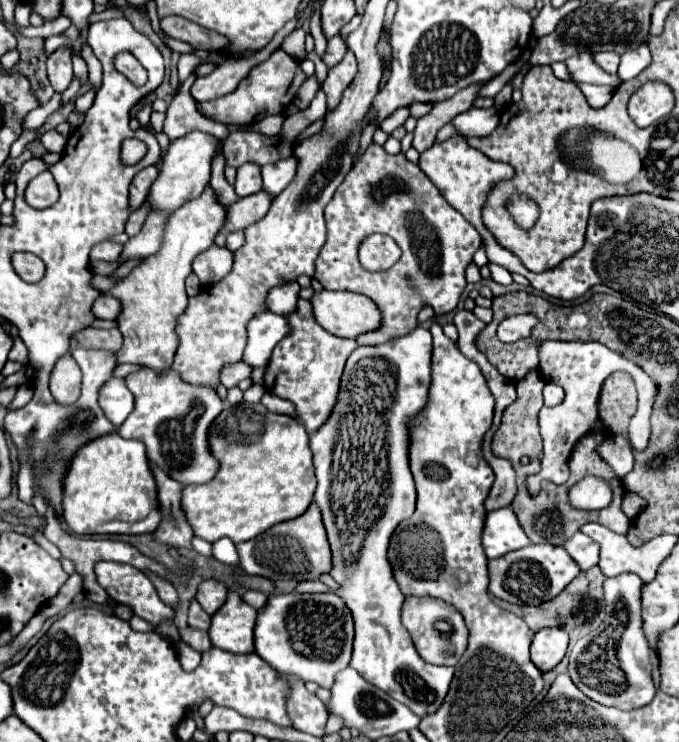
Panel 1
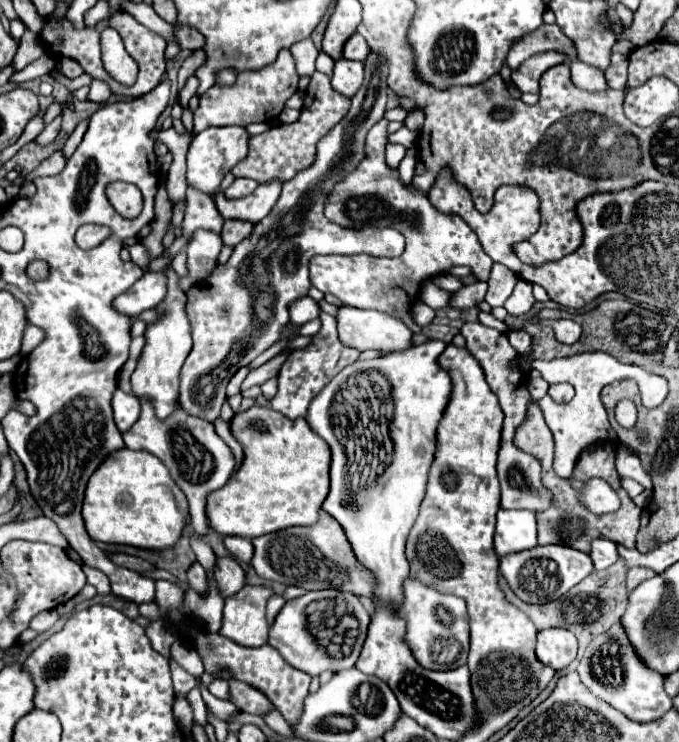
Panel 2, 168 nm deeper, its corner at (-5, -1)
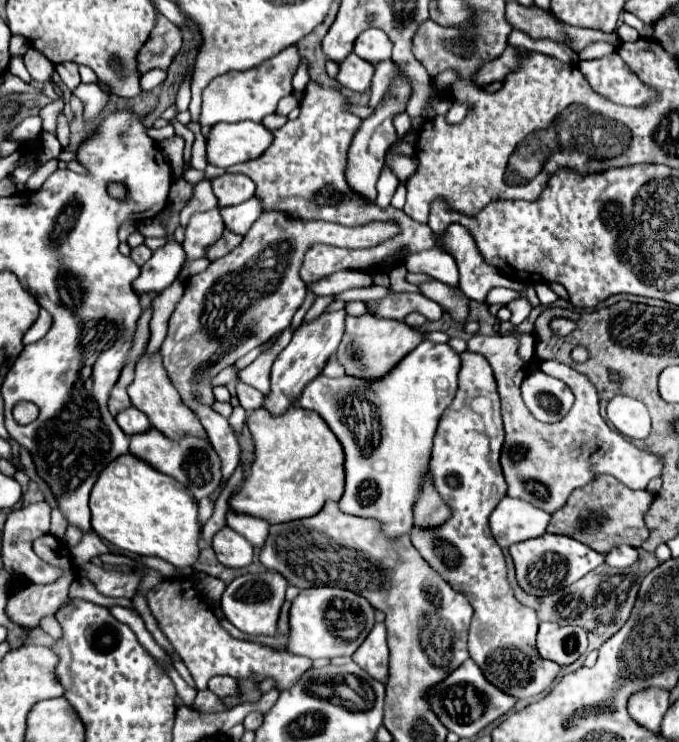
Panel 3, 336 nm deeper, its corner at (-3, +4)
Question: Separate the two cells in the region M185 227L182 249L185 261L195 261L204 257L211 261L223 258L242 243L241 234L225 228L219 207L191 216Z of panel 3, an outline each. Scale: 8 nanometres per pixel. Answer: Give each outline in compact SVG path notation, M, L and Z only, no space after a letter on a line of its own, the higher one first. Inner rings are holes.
M219 207L198 212L191 217L185 227L185 238L181 244L186 262L204 258L209 246L215 245L225 229Z
M225 228L222 237L215 242L215 245L209 246L205 257L211 261L223 258L223 256L226 256L226 254L241 244L242 239L241 234L232 233L228 228Z

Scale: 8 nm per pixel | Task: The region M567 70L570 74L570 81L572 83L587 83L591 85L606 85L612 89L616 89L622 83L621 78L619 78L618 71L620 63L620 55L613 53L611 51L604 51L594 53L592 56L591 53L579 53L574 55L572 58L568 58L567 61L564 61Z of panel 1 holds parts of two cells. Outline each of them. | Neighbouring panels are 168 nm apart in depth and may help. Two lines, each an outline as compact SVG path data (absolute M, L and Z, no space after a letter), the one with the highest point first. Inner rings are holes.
M611 51L598 52L594 53L592 60L605 72L615 74L618 71L620 55Z
M589 52L579 53L572 58L564 61L570 74L572 83L587 83L591 85L606 85L616 89L622 83L618 74L607 73L602 70L597 63L592 60L592 54Z

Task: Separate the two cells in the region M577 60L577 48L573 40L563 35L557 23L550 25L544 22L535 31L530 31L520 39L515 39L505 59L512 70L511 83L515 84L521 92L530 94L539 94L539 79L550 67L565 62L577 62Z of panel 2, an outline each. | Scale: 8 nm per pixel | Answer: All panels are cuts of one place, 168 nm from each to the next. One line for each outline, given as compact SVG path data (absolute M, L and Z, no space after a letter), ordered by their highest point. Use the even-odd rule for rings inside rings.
M542 23L535 31L523 35L520 39L515 39L511 43L510 51L505 59L511 70L517 69L523 61L546 51L557 51L567 62L577 62L578 53L573 40L567 35L563 35L557 23Z
M557 51L537 53L512 70L511 83L523 93L539 94L539 79L542 74L550 67L565 62L567 58Z

